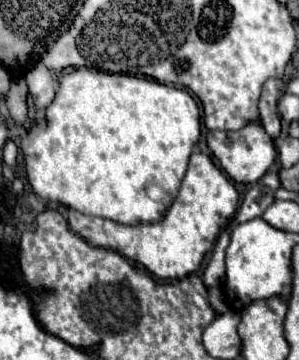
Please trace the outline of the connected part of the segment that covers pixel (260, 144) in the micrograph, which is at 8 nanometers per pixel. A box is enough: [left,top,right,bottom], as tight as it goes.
[208,122,276,184]

